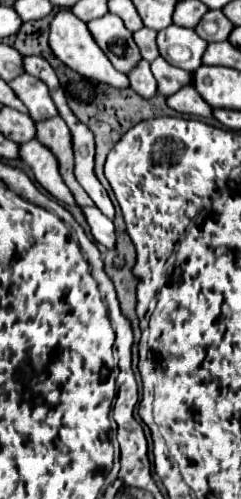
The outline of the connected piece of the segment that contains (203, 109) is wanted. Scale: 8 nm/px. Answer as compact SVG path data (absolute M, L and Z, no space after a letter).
M192 84L182 86L176 94L166 98L166 104L180 112L180 114L188 114L188 116L198 116L198 118L212 118L212 108L206 104L206 100L194 90Z

